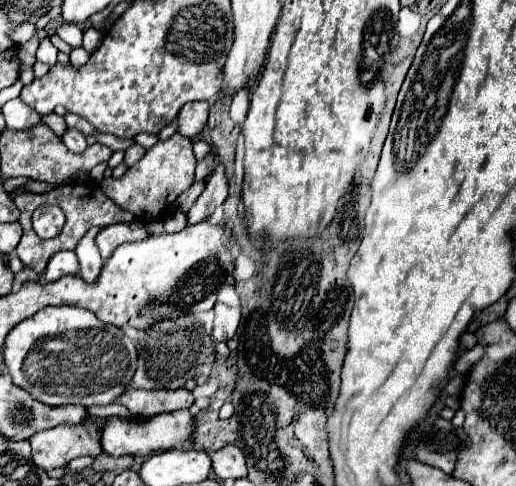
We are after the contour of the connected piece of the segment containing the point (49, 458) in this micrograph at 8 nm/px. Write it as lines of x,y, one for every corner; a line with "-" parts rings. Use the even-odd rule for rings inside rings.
89,416
89,418
85,418
85,424
77,424
77,426
59,424
51,430
37,432
35,436
29,438
33,462
43,470
51,470
57,466
67,466
73,458
79,458
79,456
99,456
103,452
101,450
101,428
103,428
103,424
105,424
105,418

